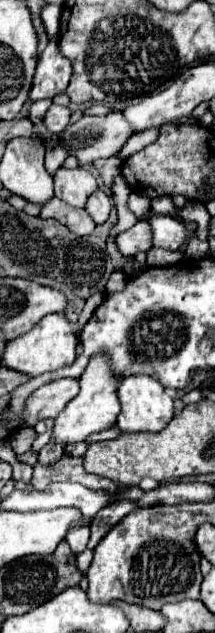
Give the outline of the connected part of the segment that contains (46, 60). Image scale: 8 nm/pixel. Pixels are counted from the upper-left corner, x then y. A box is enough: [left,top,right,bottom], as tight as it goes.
[31,38,73,102]

